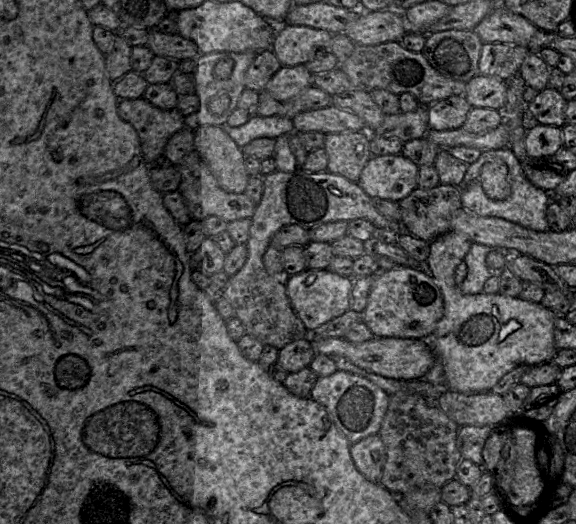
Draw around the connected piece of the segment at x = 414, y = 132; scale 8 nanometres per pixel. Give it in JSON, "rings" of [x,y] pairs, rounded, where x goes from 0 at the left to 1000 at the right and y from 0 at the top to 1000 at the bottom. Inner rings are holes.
{"rings":[[[729,200],[719,212],[670,219],[663,237],[641,254],[668,263],[691,263],[703,273],[738,261],[745,246],[743,202]]]}

